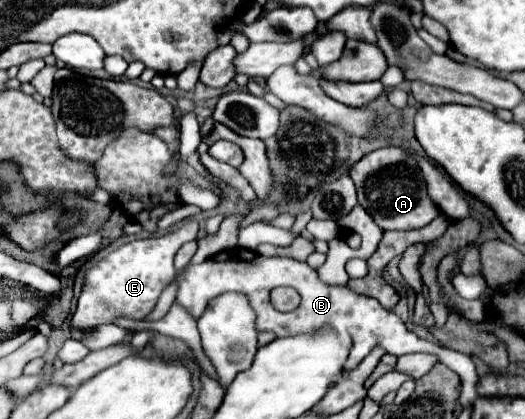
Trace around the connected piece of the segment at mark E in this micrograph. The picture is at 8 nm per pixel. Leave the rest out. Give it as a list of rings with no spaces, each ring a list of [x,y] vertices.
[[[189,221],[175,231],[167,231],[159,237],[135,239],[115,249],[109,257],[105,257],[87,271],[83,293],[79,297],[75,315],[71,317],[71,325],[89,331],[101,323],[111,323],[115,317],[129,317],[141,321],[155,307],[165,285],[177,275],[173,267],[173,255],[183,243],[195,241],[197,231],[199,223]]]

